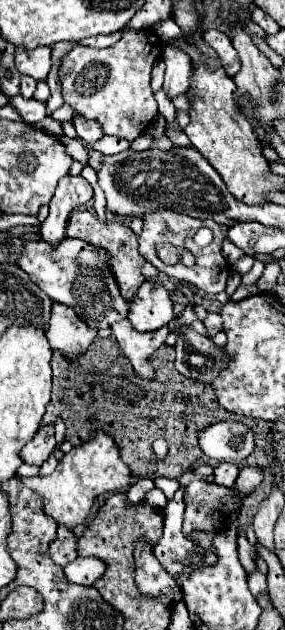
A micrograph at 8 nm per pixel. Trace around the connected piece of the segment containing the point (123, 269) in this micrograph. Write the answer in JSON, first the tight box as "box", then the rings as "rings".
{"box":[67,210,145,300],"rings":[[[75,210],[69,218],[69,226],[67,226],[67,236],[71,238],[81,238],[87,240],[89,244],[107,248],[107,252],[111,252],[111,260],[115,260],[115,264],[111,264],[111,268],[115,268],[115,278],[119,280],[119,288],[123,292],[125,300],[131,300],[131,296],[137,292],[137,288],[145,282],[145,276],[141,274],[141,266],[145,264],[143,256],[137,250],[137,234],[119,222],[101,222],[99,218],[95,218],[91,212],[81,212]]]}

